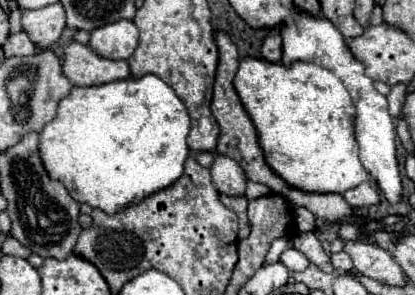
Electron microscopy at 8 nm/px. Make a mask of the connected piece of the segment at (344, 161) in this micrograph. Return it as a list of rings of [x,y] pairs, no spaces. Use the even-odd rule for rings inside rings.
[[[244,58],[234,78],[234,88],[250,114],[258,136],[260,146],[264,150],[268,166],[282,176],[292,188],[304,192],[346,192],[356,188],[358,184],[370,180],[370,174],[358,160],[356,140],[354,140],[354,122],[352,122],[352,102],[350,94],[334,76],[334,72],[310,64],[310,62],[294,62],[292,66],[284,66],[280,62],[272,64],[258,58]]]

